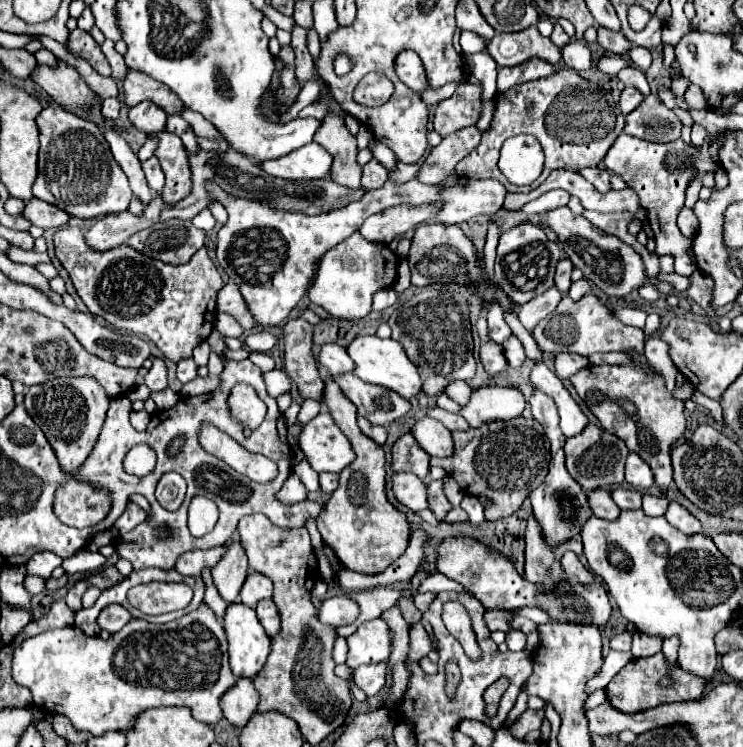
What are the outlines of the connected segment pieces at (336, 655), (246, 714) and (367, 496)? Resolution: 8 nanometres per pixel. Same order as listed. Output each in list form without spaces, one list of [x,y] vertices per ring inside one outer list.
[[[337,637],[335,649],[333,649],[333,659],[337,663],[345,663],[345,659],[347,659],[347,641],[345,641],[345,637]]]
[[[239,679],[235,687],[231,687],[223,697],[221,697],[221,709],[223,717],[237,729],[245,727],[251,715],[257,711],[259,703],[259,693],[255,693],[253,681]]]
[[[325,375],[323,403],[335,417],[339,429],[347,435],[357,459],[343,469],[339,487],[333,491],[331,499],[325,505],[325,511],[319,515],[317,529],[325,543],[335,549],[341,565],[357,573],[381,573],[387,565],[395,563],[409,545],[409,523],[401,511],[397,511],[385,497],[385,453],[383,449],[361,433],[357,427],[355,405],[343,397],[341,387]]]

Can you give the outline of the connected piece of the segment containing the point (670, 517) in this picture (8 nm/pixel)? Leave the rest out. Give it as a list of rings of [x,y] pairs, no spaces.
[[[673,501],[665,513],[665,519],[677,527],[679,531],[683,531],[685,535],[695,535],[695,533],[701,533],[701,523],[685,509],[681,507],[677,501]]]

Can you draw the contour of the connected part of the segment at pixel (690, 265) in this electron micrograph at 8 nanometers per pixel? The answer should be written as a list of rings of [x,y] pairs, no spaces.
[[[621,133],[611,145],[609,153],[603,159],[603,165],[619,175],[631,189],[639,193],[639,201],[643,209],[647,209],[647,221],[653,229],[653,237],[657,243],[657,255],[671,255],[675,259],[677,275],[691,275],[697,265],[693,261],[691,245],[693,241],[683,237],[677,227],[677,213],[683,207],[685,191],[695,177],[703,177],[709,171],[717,171],[719,165],[719,149],[723,147],[723,137],[707,137],[701,147],[685,143],[683,139],[671,143],[649,143],[627,133]]]

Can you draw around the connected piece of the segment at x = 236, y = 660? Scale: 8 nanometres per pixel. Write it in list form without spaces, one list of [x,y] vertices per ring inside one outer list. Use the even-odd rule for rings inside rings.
[[[235,603],[227,607],[223,627],[229,639],[229,661],[235,677],[253,679],[265,665],[271,639],[259,623],[255,609]]]

